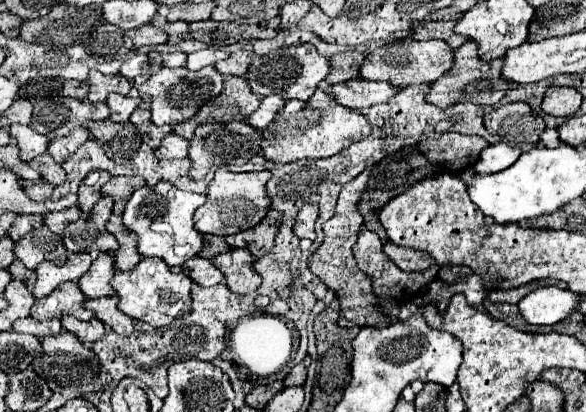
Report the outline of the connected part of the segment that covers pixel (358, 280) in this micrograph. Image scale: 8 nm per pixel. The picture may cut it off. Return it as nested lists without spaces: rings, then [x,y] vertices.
[[[363,170],[355,180],[347,182],[343,188],[341,188],[341,194],[339,194],[339,200],[337,200],[337,208],[335,208],[335,216],[331,220],[327,220],[323,224],[323,244],[309,256],[307,260],[307,266],[309,270],[329,288],[335,292],[337,300],[341,302],[341,314],[339,314],[339,326],[345,326],[345,328],[363,328],[363,326],[377,326],[377,328],[383,328],[387,326],[391,320],[385,318],[377,308],[375,308],[375,300],[377,296],[373,294],[373,288],[371,288],[371,280],[367,274],[363,274],[353,258],[353,244],[357,242],[357,234],[361,230],[361,224],[363,224],[363,218],[357,210],[357,204],[359,204],[359,198],[367,186],[367,180],[369,180],[369,174],[371,170]]]

